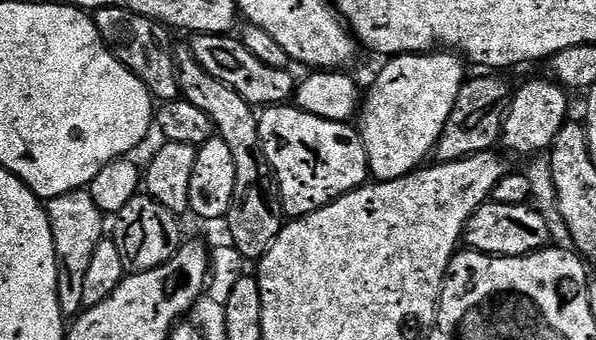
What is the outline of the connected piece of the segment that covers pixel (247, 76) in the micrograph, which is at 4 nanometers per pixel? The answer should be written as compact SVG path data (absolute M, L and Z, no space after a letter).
M197 35L191 36L190 50L192 56L210 73L210 77L215 77L217 81L222 81L222 85L230 85L238 97L252 104L257 109L266 107L278 107L287 104L296 94L297 76L292 76L291 70L270 69L263 61L258 61L250 49L241 43L239 38L227 35Z

